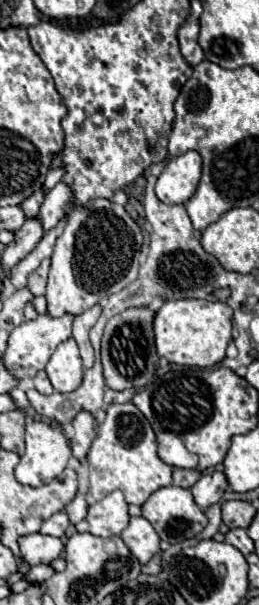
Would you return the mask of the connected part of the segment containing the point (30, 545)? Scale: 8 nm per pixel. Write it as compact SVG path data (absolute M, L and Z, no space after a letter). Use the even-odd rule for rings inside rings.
M32 533L32 535L24 535L18 541L20 547L20 559L26 565L40 565L40 563L50 563L54 559L60 557L64 545L60 539L56 537L48 537L48 535L40 535L40 533Z

